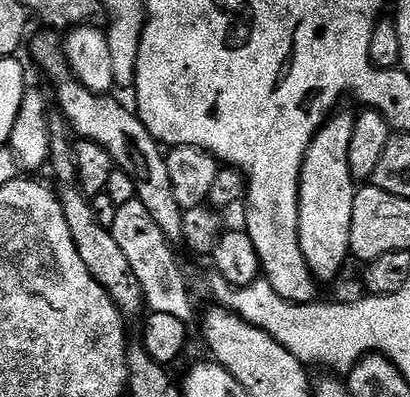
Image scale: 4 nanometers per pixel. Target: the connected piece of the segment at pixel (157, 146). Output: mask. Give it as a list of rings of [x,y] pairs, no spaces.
[[[44,31],[36,38],[33,36],[32,57],[40,64],[40,69],[52,80],[56,88],[56,101],[60,104],[59,116],[66,122],[67,128],[77,134],[77,138],[93,141],[110,155],[115,168],[126,171],[130,179],[134,179],[134,191],[136,200],[150,211],[150,219],[158,223],[162,235],[173,243],[180,243],[184,240],[182,231],[182,219],[184,210],[181,209],[178,199],[174,199],[174,187],[170,187],[170,171],[168,170],[168,158],[160,142],[154,140],[150,131],[141,123],[131,108],[119,105],[115,96],[102,93],[92,93],[76,78],[68,59],[64,55],[62,41],[55,32]]]

